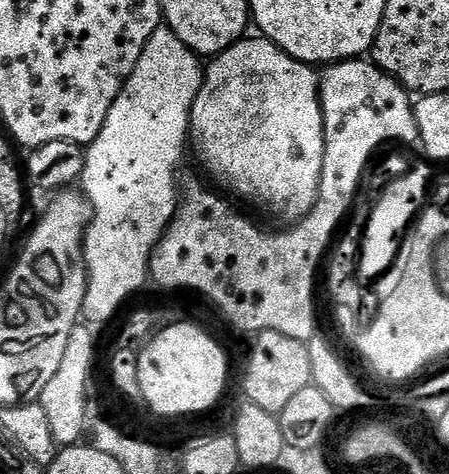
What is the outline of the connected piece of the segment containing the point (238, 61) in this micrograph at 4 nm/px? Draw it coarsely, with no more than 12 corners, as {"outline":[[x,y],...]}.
{"outline":[[246,36],[208,62],[189,137],[285,223],[317,202],[314,66]]}

